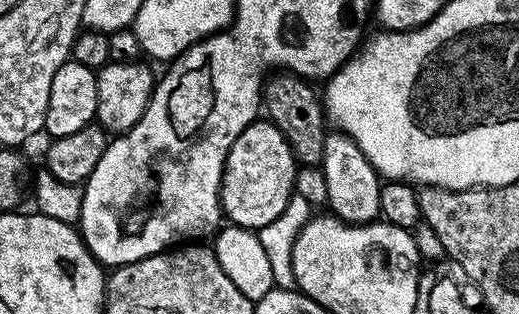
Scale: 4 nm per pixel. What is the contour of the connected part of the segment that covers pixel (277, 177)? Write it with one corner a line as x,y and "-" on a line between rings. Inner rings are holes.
254,121
231,145
221,174
221,209
230,224
250,229
271,225
294,198
299,164
276,122

